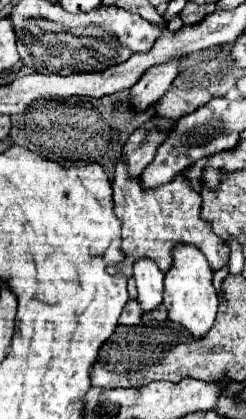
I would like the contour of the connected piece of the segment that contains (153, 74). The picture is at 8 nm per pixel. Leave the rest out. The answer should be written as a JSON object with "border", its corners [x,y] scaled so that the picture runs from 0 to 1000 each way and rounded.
{"border":[[[720,136],[720,141],[687,141],[671,150],[646,150],[630,160],[614,160],[541,208],[533,208],[533,246],[557,265],[598,260],[606,251],[622,251],[630,241],[646,241],[663,232],[663,222],[687,212],[687,203],[711,193],[711,184],[728,179],[728,160],[736,146],[752,136]]]}

